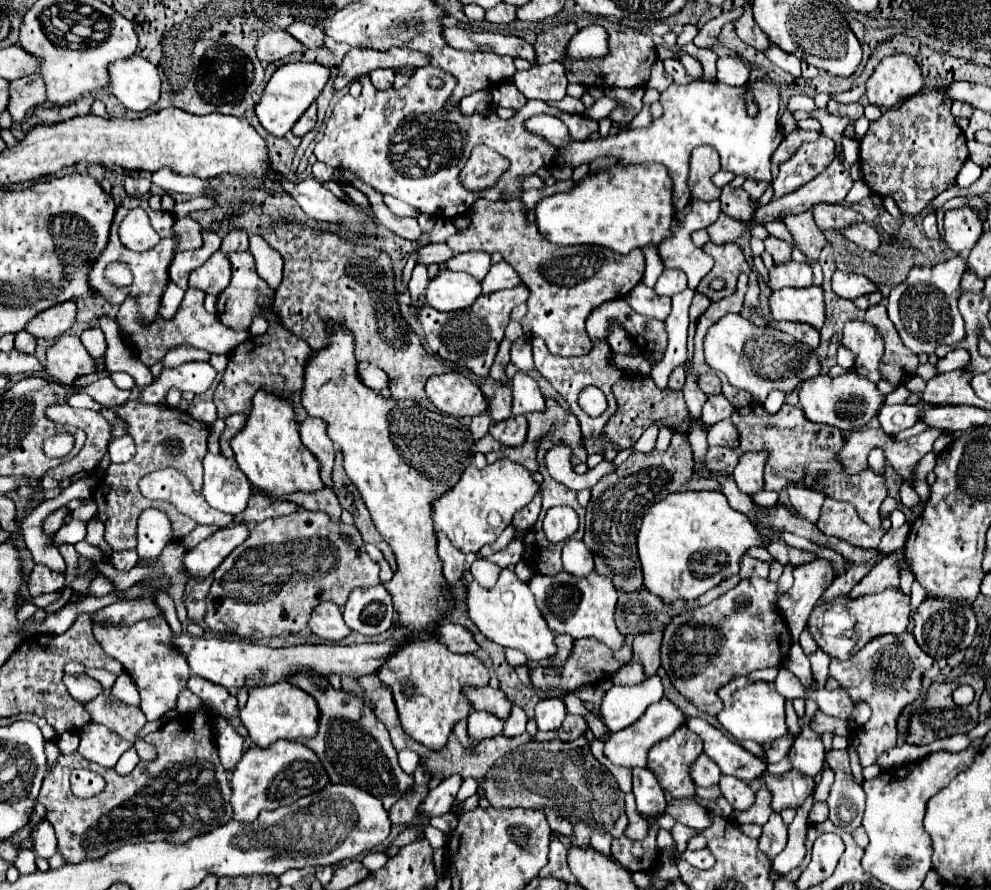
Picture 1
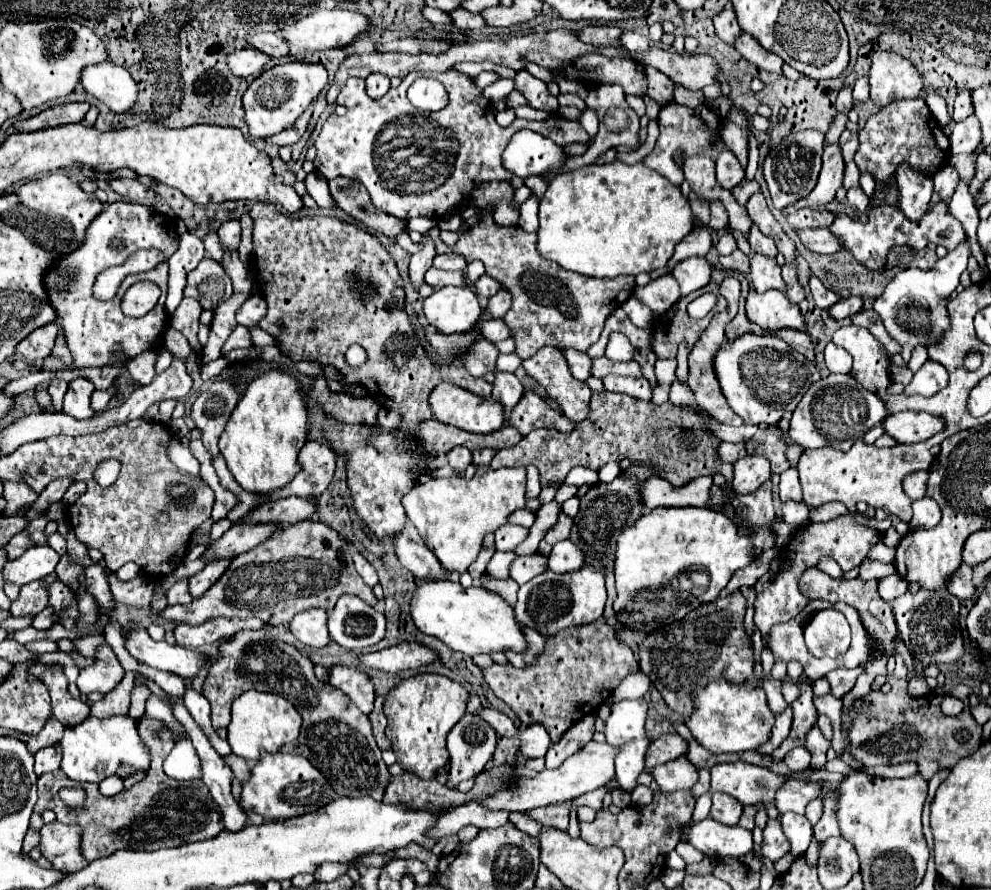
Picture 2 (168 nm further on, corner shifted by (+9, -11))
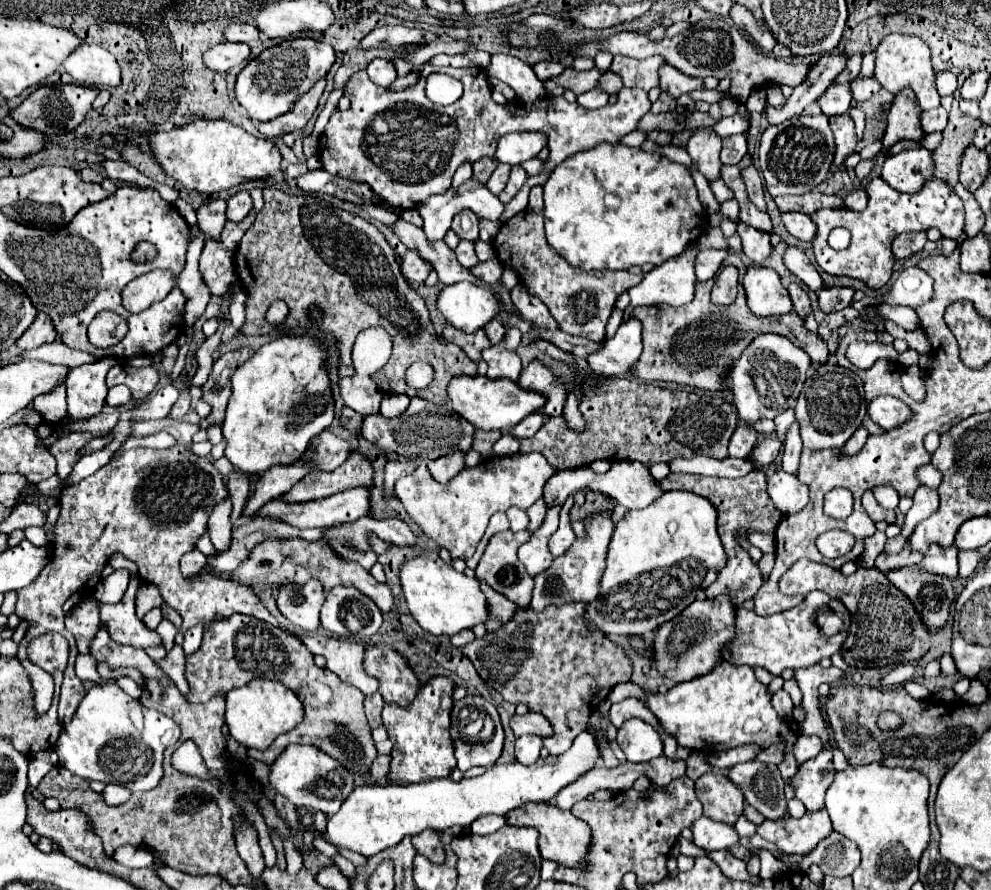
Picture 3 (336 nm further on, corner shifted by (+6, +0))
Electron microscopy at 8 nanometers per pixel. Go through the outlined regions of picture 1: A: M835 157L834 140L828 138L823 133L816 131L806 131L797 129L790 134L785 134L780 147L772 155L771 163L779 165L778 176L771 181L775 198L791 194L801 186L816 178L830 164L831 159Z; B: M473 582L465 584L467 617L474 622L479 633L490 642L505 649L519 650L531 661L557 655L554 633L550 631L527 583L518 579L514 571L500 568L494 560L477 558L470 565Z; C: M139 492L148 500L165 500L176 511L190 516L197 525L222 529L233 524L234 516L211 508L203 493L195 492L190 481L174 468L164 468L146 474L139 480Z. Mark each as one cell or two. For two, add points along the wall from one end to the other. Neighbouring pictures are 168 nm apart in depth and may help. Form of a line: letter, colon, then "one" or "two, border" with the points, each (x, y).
A: two, border (820, 134), (815, 140), (804, 141), (788, 158), (778, 164)
B: two, border (503, 568), (497, 575), (494, 583), (489, 587), (485, 587), (474, 580)
C: one

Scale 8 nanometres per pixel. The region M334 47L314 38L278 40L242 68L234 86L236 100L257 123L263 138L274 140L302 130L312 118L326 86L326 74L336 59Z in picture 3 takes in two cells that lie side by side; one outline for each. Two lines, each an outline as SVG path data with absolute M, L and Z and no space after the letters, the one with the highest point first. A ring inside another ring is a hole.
M314 38L278 40L242 68L234 86L236 100L256 123L286 114L299 98L328 74L336 59L334 47Z
M326 77L318 80L306 94L302 95L294 106L283 114L265 122L257 123L257 129L263 138L274 140L275 137L282 137L284 134L302 130L312 118L318 107L318 102L326 86Z

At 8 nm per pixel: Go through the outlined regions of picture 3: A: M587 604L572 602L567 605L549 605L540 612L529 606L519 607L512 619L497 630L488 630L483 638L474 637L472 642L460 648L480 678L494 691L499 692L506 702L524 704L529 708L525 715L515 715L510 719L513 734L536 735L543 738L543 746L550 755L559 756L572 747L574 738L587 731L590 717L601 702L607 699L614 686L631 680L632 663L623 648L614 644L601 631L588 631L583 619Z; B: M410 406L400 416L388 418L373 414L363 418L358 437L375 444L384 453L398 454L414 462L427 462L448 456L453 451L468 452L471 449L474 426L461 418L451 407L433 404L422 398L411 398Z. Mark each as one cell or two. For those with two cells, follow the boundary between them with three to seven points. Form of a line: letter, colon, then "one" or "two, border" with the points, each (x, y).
A: two, border (529, 711), (539, 713), (551, 725), (552, 734), (543, 739)
B: one

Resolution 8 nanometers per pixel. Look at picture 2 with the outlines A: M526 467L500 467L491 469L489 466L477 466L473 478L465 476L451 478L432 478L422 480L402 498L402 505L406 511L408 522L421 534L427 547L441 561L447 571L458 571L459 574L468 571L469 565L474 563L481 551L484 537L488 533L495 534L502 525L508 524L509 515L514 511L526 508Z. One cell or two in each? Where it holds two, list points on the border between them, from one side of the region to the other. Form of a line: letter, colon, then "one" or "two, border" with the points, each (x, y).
A: one

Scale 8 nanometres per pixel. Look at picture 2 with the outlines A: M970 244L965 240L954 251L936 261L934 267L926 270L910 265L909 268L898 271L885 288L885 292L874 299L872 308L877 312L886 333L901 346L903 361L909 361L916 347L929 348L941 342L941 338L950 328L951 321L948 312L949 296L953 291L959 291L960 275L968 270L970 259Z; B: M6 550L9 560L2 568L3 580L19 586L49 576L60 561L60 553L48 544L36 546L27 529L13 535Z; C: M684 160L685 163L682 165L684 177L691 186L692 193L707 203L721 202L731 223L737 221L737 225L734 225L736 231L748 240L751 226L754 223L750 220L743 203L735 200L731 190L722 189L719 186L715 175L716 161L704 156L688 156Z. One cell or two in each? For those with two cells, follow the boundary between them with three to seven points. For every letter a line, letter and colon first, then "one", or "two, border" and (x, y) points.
A: one
B: two, border (35, 546), (28, 547), (16, 558), (9, 560)
C: one

